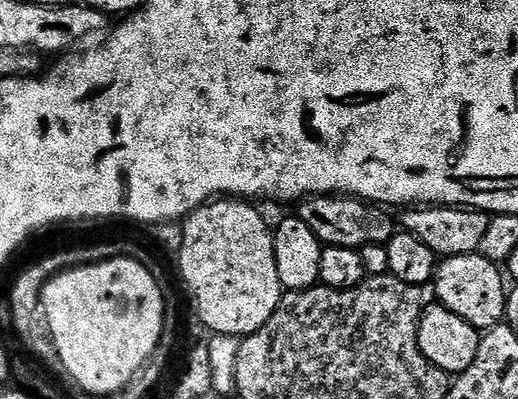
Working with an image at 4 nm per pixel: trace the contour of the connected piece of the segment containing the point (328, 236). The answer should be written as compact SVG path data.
M309 196L298 204L298 215L324 246L346 246L362 249L366 246L382 244L387 246L392 235L398 231L398 224L392 221L387 207L367 200L357 200L346 196Z

